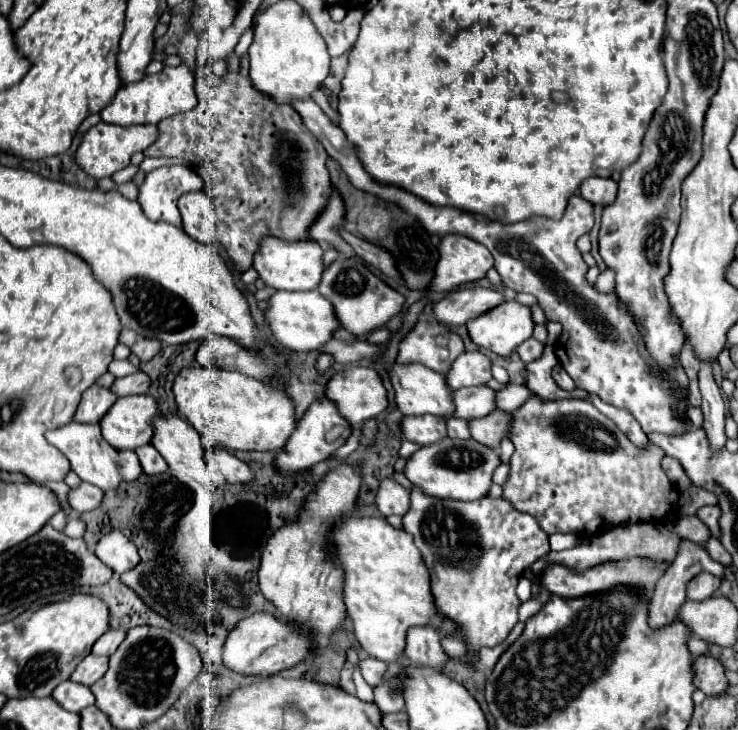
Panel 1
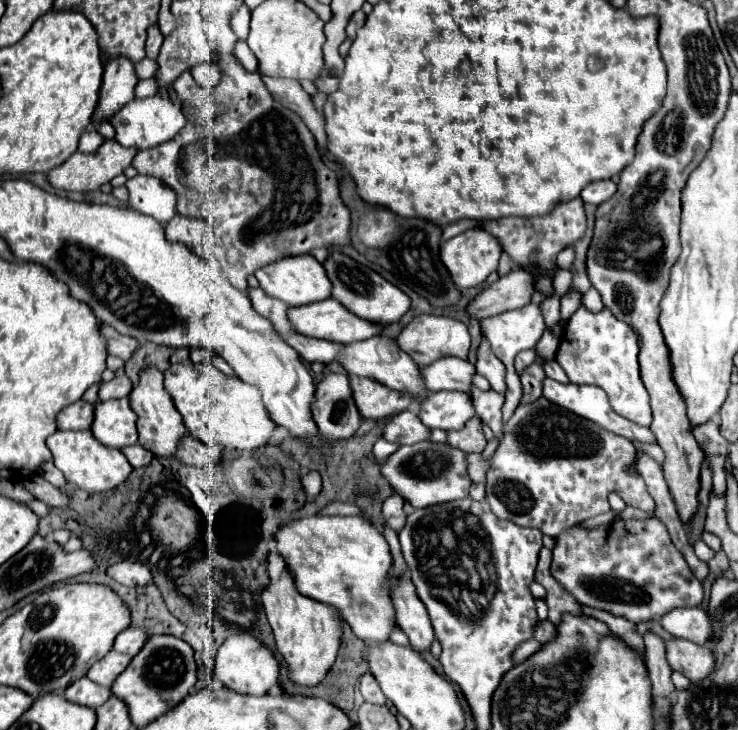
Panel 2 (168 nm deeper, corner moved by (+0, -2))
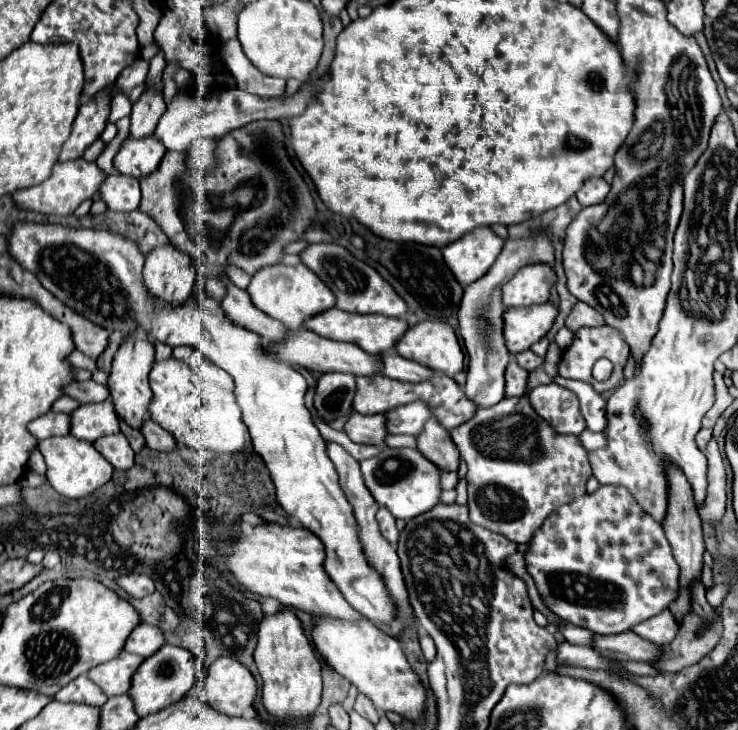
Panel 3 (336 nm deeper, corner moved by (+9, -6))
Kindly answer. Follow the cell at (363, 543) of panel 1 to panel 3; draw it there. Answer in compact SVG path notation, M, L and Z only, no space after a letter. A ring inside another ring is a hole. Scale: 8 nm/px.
M263 524L257 526L253 530L253 534L249 536L239 536L239 540L227 548L227 568L233 572L233 576L237 578L237 582L241 582L247 590L259 594L259 596L271 596L277 598L283 606L287 608L297 608L303 612L309 612L313 616L329 616L329 618L337 618L337 620L361 620L365 616L361 616L359 612L355 612L355 608L349 606L349 602L345 600L343 594L339 594L339 588L335 586L335 582L327 576L325 568L323 568L323 560L325 560L325 548L323 542L307 528L303 526L281 526L281 524Z

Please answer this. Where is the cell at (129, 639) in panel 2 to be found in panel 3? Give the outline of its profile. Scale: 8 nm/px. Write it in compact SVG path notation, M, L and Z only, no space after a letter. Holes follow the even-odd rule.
M139 624L139 626L131 632L131 638L127 638L127 644L123 646L123 650L147 658L147 656L151 656L153 652L157 652L163 644L165 644L163 632L161 632L157 626Z

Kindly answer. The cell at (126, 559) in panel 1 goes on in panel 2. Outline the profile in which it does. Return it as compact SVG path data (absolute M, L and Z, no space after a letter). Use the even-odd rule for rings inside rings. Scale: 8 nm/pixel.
M130 560L110 566L108 576L112 576L116 582L120 582L124 586L146 586L152 582L152 574L150 574L148 566L144 566L140 562L130 562Z

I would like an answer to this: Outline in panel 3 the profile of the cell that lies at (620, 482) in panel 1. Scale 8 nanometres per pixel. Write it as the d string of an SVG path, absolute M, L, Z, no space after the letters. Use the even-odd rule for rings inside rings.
M527 396L503 398L499 404L477 410L477 416L467 424L451 430L451 438L459 448L461 458L467 462L467 492L469 492L469 516L475 524L499 532L509 540L523 544L541 528L543 520L559 506L569 504L575 498L585 496L585 484L593 476L589 466L589 452L583 448L579 436L557 434L551 424L539 420L531 408Z

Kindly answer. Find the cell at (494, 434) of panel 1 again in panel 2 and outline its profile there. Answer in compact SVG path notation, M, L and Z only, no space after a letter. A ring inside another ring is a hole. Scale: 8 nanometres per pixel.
M470 418L464 428L460 430L452 430L452 432L446 432L448 434L448 446L452 448L458 448L462 452L482 452L484 446L486 446L486 438L482 434L482 424L480 420Z

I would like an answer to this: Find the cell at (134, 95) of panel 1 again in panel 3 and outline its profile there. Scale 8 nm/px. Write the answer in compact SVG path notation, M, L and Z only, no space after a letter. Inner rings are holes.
M145 136L143 140L125 140L113 158L113 166L129 176L143 176L153 172L165 154L163 144L155 136Z

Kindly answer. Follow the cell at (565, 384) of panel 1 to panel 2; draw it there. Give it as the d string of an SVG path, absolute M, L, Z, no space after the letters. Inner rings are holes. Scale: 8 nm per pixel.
M552 360L552 362L542 362L542 368L544 368L544 372L546 372L548 378L552 378L552 380L560 383L569 383L566 372L562 370L562 366L560 366L556 360Z

